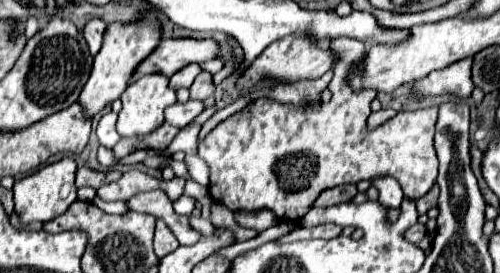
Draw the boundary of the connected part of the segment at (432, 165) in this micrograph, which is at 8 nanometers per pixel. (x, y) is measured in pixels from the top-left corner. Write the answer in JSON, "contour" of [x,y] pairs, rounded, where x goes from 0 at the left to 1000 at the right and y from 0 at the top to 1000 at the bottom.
{"contour":[[[704,139],[660,154],[676,256],[656,308],[664,366],[636,396],[580,396],[536,359],[508,381],[432,462],[396,535],[396,571],[420,623],[418,711],[464,777],[540,762],[556,806],[600,806],[652,689],[712,674],[748,645],[788,645],[808,718],[832,733],[848,718],[876,637],[876,579],[864,549],[864,447],[876,396],[796,410],[752,476],[732,469],[742,374],[754,337],[712,333],[692,308],[696,264],[732,198],[732,161]]]}

